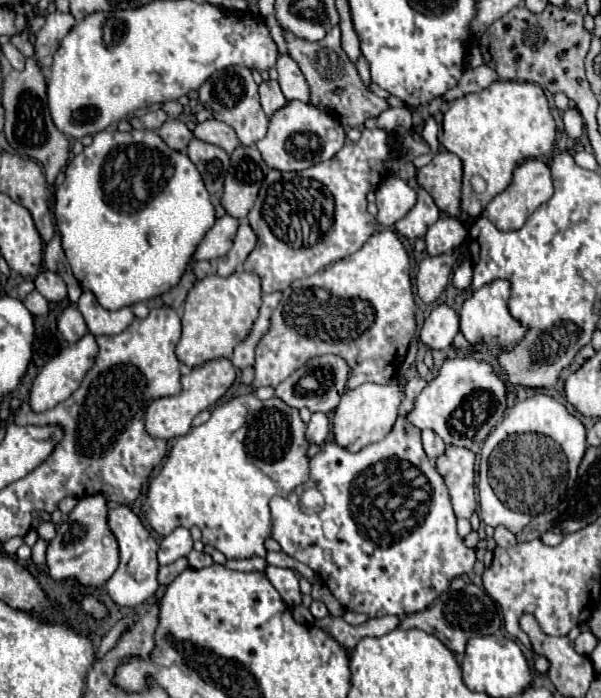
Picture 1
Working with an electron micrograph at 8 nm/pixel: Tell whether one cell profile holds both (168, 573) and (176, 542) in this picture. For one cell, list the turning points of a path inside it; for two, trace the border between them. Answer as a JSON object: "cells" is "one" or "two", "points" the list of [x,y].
{"cells":"two","points":[[159,567],[167,566],[168,564],[172,564],[172,562],[179,560],[180,558],[187,557]]}

